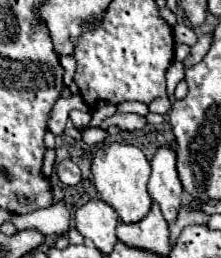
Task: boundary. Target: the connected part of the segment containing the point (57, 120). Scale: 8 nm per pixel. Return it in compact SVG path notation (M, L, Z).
M71 95L69 98L59 97L49 113L49 121L47 121L47 127L53 135L63 135L63 129L67 125L67 119L69 119L69 111L71 109L78 109L88 112L89 107L85 105L85 101L81 99L81 95Z

